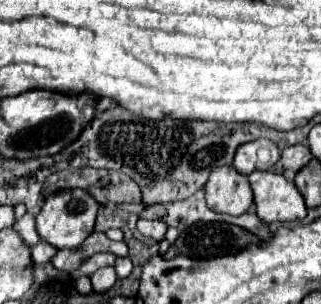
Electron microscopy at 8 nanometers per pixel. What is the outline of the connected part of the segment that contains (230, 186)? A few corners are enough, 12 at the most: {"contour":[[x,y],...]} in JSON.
{"contour":[[216,168],[204,190],[208,208],[240,216],[254,200],[248,178]]}

